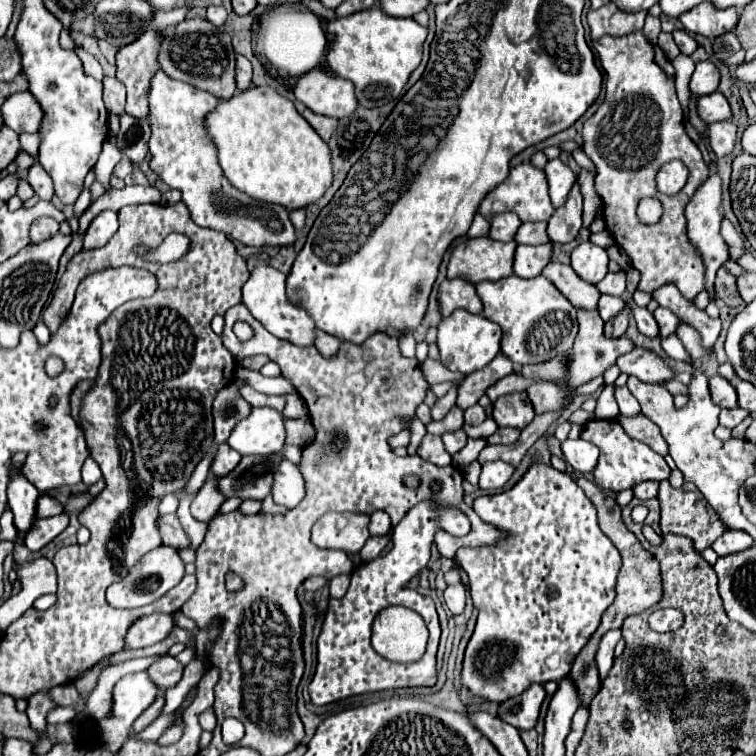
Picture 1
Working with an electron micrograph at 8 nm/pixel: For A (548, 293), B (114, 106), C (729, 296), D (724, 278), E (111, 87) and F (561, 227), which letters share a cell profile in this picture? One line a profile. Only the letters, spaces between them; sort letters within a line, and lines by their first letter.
A
B E
C D
F

